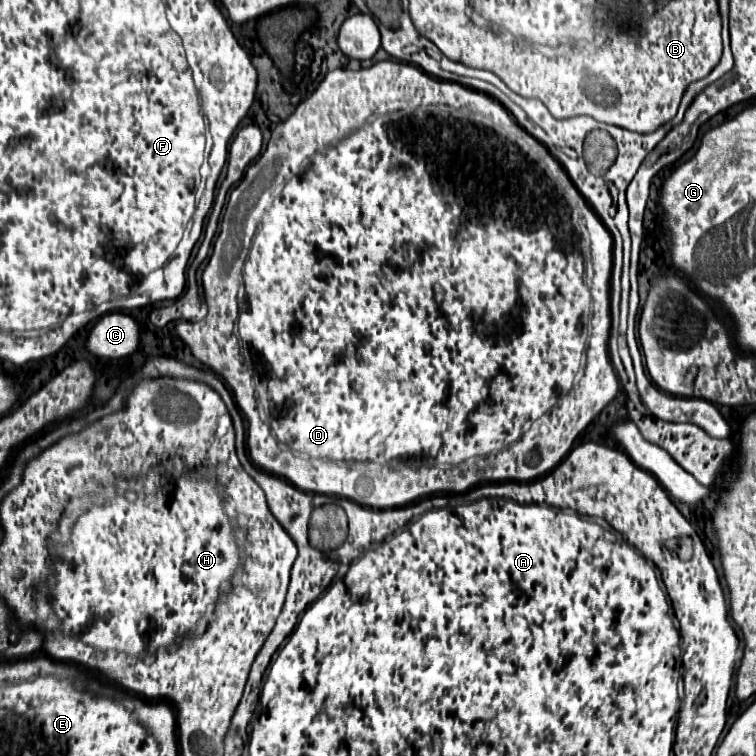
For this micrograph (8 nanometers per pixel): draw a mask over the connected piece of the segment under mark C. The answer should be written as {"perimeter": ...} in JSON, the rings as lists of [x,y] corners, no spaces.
{"perimeter":[[[124,313],[102,315],[84,343],[86,353],[96,359],[120,359],[138,349],[138,325]]]}

